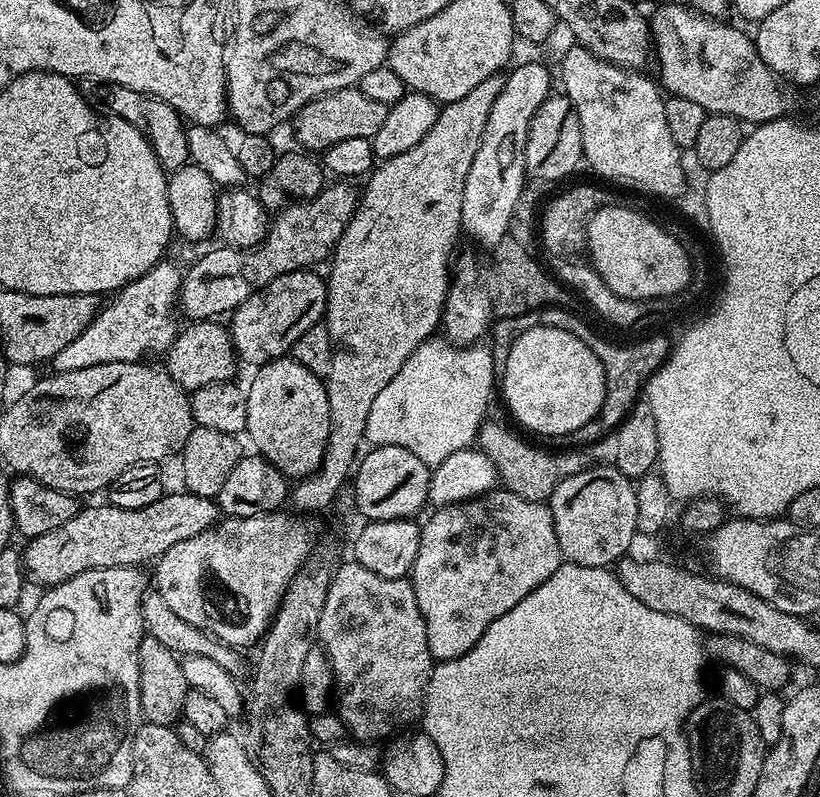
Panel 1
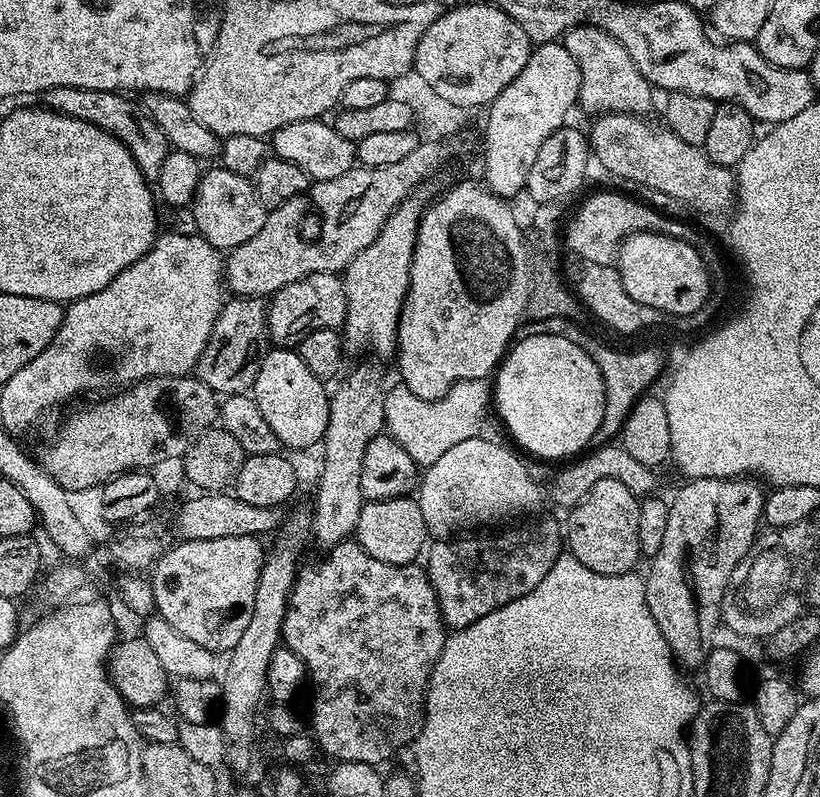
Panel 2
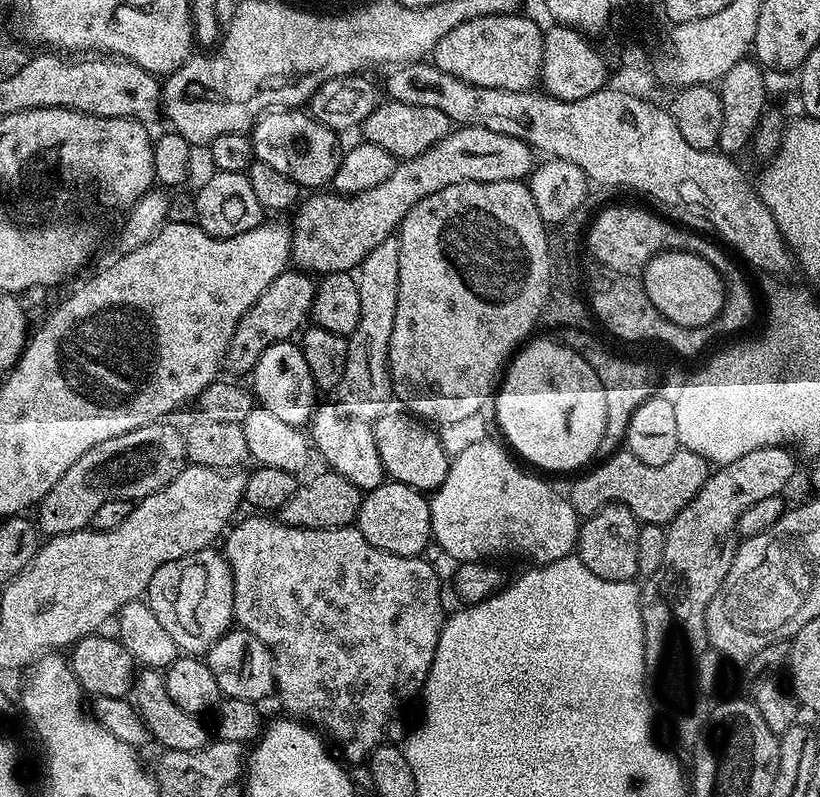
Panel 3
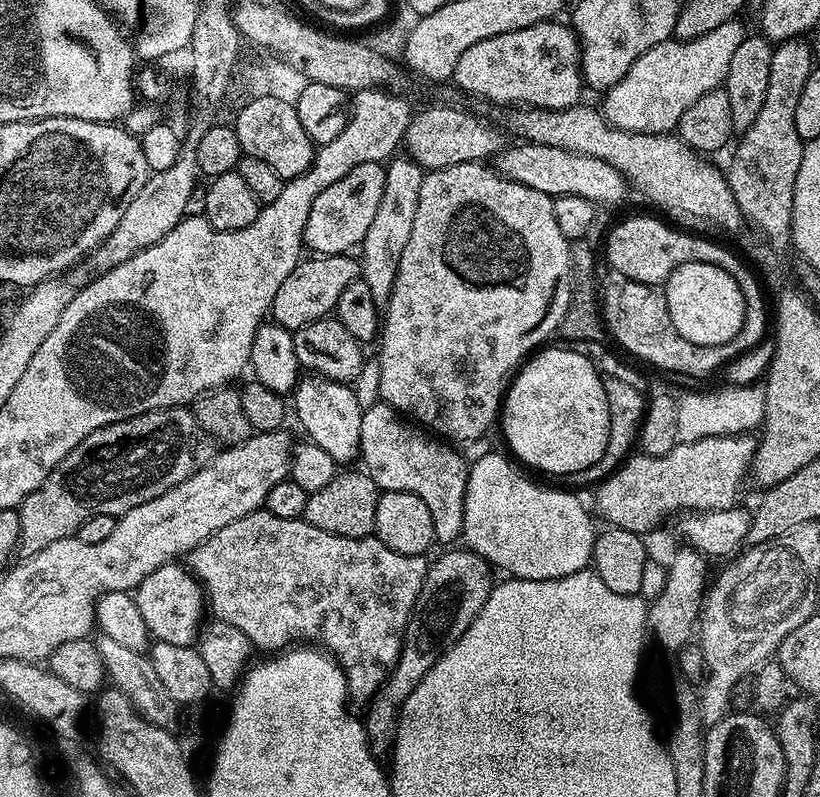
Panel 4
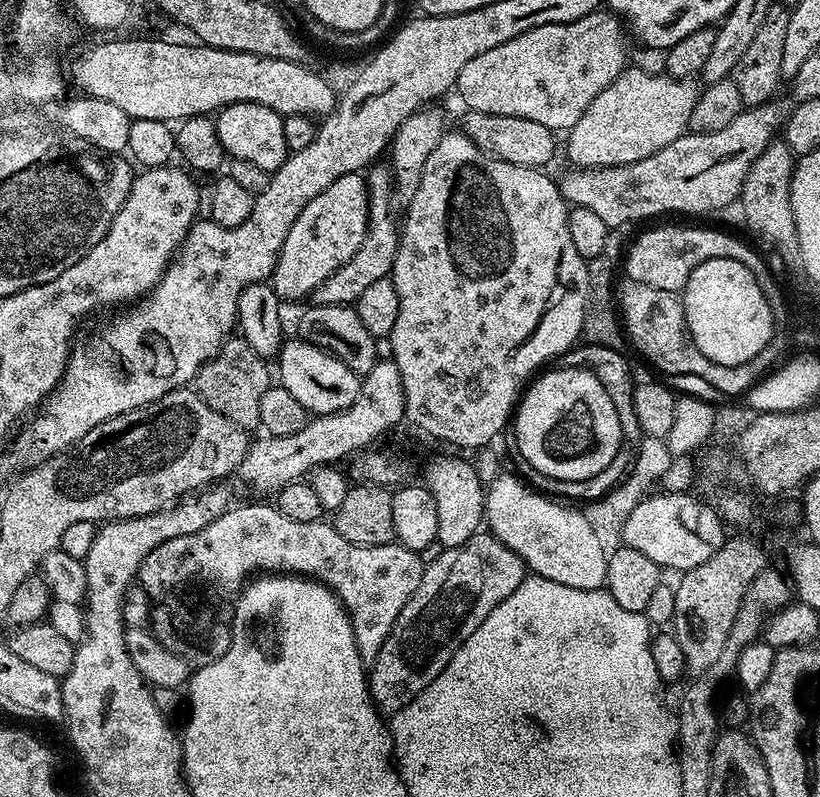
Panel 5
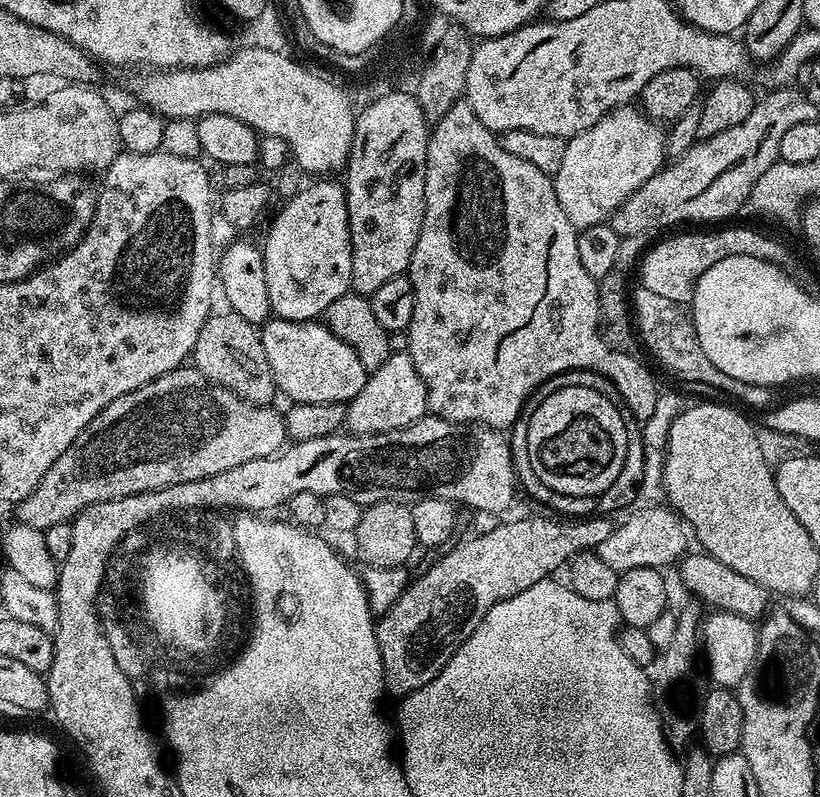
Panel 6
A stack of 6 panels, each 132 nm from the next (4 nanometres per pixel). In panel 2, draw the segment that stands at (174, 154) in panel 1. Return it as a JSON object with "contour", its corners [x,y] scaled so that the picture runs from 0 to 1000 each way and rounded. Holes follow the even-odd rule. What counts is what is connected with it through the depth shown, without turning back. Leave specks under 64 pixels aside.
{"contour":[[[90,108],[62,110],[51,120],[52,134],[61,136],[65,141],[74,141],[77,146],[89,146],[96,151],[110,153],[149,177],[159,188],[163,203],[168,203],[177,226],[190,228],[194,227],[198,218],[198,203],[202,203],[207,182],[195,159],[185,152],[183,143],[176,137],[174,129],[166,127],[165,130],[161,125],[165,124],[156,118],[100,113]]]}

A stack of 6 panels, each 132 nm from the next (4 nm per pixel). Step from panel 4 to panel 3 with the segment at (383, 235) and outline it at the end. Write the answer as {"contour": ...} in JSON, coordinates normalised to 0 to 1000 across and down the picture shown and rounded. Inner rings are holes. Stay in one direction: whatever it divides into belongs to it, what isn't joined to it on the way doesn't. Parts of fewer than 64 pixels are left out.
{"contour":[[[474,299],[461,304],[451,319],[439,331],[433,343],[437,359],[437,374],[441,379],[441,389],[437,394],[437,409],[428,422],[423,423],[424,438],[422,439],[422,464],[417,464],[417,479],[407,488],[407,502],[416,517],[422,522],[430,522],[433,527],[454,529],[460,523],[474,516],[473,502],[479,501],[478,476],[473,468],[473,440],[476,439],[476,414],[480,414],[480,389],[485,384],[485,319],[488,302]]]}

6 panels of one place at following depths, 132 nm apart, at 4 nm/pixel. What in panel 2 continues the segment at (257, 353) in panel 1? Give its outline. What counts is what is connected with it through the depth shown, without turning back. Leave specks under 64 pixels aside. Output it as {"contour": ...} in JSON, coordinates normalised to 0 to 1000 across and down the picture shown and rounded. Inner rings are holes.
{"contour":[[[411,343],[378,344],[354,359],[344,359],[327,381],[327,425],[335,435],[356,437],[366,425],[383,414],[418,413],[422,399],[422,364]]]}

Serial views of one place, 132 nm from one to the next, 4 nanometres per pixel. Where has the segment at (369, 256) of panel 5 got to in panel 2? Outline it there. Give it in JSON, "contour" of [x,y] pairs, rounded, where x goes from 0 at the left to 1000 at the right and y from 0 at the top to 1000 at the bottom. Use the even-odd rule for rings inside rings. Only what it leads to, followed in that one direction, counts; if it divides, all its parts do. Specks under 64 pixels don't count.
{"contour":[[[289,371],[274,375],[261,412],[237,463],[240,477],[256,489],[274,497],[306,493],[327,425],[327,381],[315,371]]]}

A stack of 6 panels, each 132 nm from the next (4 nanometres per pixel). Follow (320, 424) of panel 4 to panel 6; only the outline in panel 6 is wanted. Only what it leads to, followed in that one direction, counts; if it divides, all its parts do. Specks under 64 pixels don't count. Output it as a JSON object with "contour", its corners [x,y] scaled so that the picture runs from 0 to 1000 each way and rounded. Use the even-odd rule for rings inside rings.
{"contour":[[[332,399],[317,412],[320,434],[324,439],[324,454],[329,454],[329,464],[334,469],[334,479],[343,493],[352,498],[352,503],[362,507],[373,504],[412,504],[420,507],[429,502],[441,489],[446,468],[437,444],[422,434],[409,419],[400,413],[400,408],[385,402],[343,402]]]}

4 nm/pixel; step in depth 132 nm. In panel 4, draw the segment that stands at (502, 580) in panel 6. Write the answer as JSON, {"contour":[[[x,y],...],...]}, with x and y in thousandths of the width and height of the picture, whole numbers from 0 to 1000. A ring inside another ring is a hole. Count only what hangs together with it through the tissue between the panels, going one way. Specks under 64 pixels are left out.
{"contour":[[[565,685],[557,688],[557,693],[541,690],[532,704],[528,701],[523,706],[513,743],[494,785],[488,823],[468,858],[446,883],[449,898],[443,900],[444,915],[449,918],[449,932],[455,945],[472,945],[477,940],[478,930],[483,926],[483,908],[488,905],[488,892],[495,876],[502,870],[505,861],[510,861],[510,856],[520,851],[520,841],[524,841],[529,831],[539,826],[541,817],[559,806],[563,795],[568,795],[573,780],[583,775],[593,750],[600,743],[600,709]]]}

